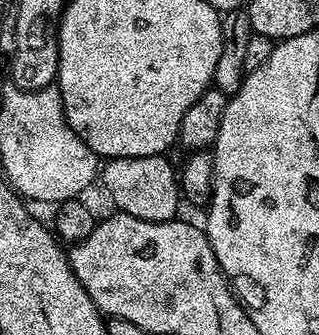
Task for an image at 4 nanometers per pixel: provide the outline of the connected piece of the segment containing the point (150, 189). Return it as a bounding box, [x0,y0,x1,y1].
[101,156,181,221]

